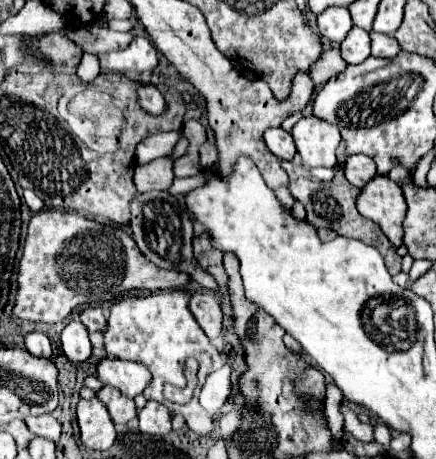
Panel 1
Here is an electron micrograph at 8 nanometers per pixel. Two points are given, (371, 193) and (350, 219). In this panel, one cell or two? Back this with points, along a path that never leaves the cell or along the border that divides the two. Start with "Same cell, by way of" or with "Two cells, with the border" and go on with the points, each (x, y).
Two cells, with the border (361, 189), (360, 195), (356, 200), (358, 212), (362, 216), (372, 219), (375, 225), (380, 227), (386, 239)

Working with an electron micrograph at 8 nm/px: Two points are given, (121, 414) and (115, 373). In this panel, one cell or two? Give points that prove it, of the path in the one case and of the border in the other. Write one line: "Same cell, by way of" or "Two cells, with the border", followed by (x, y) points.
Two cells, with the border (103, 385), (115, 386), (118, 390), (120, 390), (122, 394), (124, 394), (125, 397), (134, 399)

